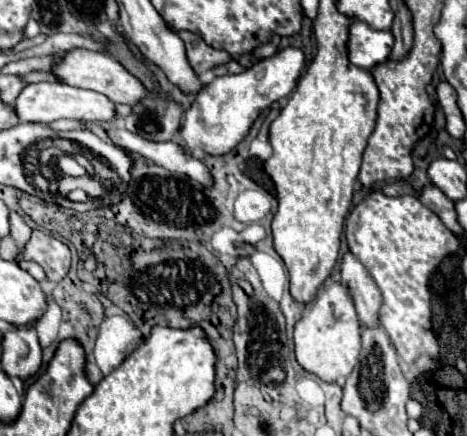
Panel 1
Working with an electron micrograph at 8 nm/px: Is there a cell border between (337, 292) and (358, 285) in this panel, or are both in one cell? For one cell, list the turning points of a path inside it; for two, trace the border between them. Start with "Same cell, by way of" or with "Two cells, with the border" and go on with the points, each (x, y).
Two cells, with the border (338, 278), (345, 285), (348, 285), (350, 294), (352, 294), (353, 299), (356, 301), (356, 310), (362, 324)

